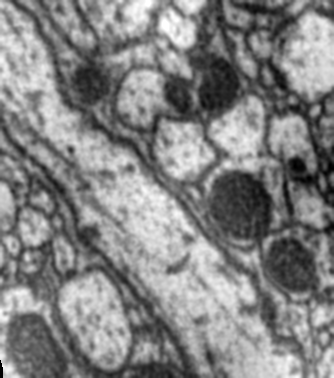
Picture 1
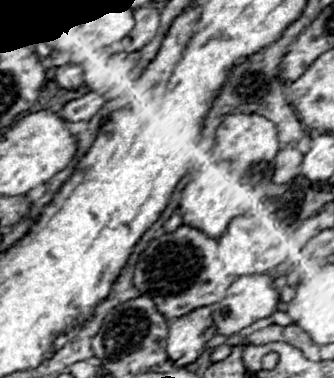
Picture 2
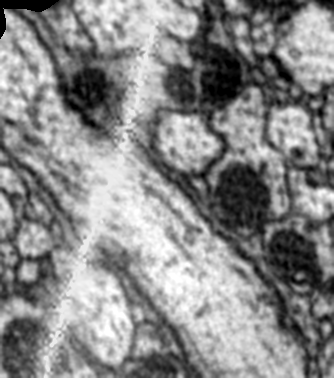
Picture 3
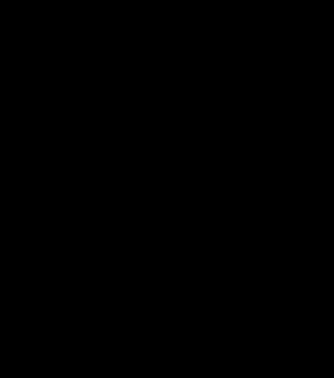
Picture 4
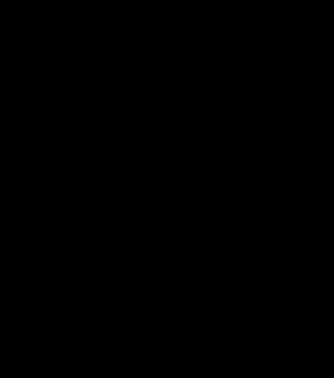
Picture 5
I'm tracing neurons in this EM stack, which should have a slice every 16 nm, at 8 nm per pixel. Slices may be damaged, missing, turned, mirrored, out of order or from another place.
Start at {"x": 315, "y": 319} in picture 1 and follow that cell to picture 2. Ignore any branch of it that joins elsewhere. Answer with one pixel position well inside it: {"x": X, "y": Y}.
{"x": 88, "y": 375}

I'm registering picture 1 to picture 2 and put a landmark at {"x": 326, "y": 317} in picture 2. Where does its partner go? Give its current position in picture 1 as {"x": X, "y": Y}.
{"x": 325, "y": 70}

